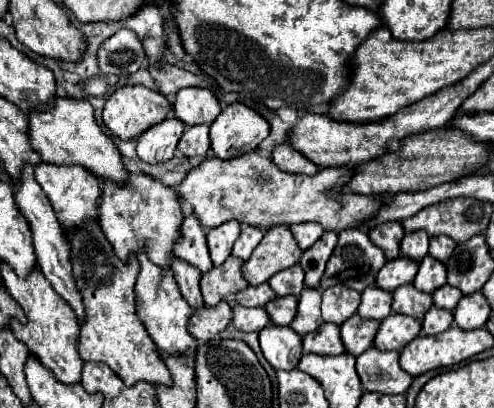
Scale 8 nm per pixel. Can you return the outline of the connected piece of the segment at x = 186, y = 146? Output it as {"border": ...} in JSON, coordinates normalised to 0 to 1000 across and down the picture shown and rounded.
{"border":[[[385,309],[364,338],[360,368],[372,382],[409,382],[417,387],[417,373],[425,368],[425,338],[421,338],[421,309]]]}

